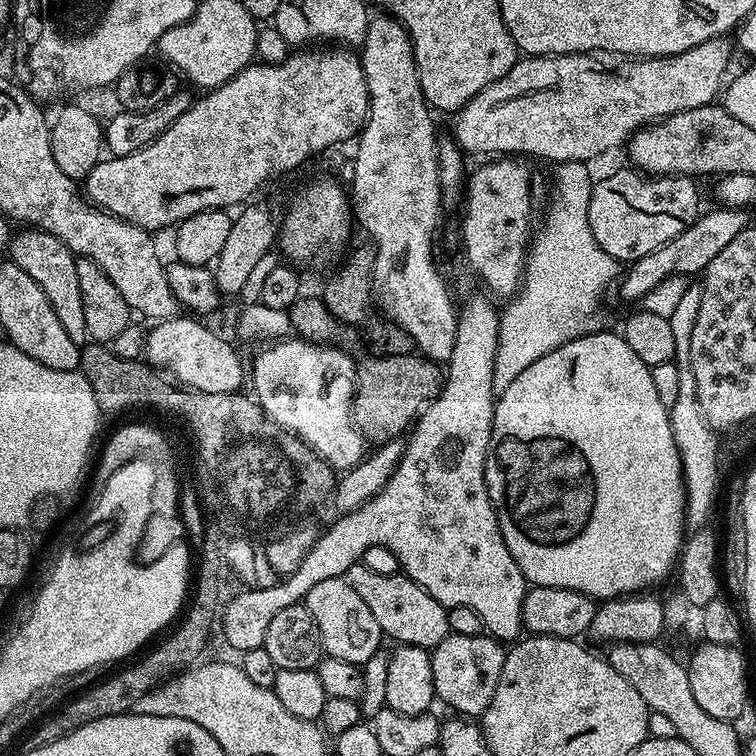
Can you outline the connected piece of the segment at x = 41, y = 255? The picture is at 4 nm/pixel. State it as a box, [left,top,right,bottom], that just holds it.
[6,226,89,346]

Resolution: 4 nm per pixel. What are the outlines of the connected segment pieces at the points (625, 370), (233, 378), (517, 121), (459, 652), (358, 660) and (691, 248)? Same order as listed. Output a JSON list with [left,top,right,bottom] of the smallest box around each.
[[484,330,686,602],[144,314,246,393],[452,38,732,164],[431,634,506,718],[306,578,382,666],[619,206,750,301]]

